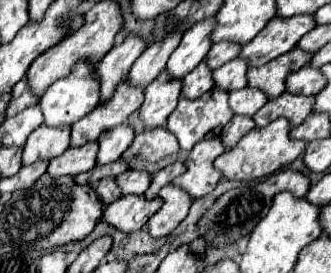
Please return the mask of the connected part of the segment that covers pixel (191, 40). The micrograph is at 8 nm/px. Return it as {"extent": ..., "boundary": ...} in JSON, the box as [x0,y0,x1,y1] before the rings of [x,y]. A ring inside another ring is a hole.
{"extent":[168,16,214,78],"boundary":[[[214,16],[190,26],[178,48],[172,52],[168,60],[168,72],[172,78],[184,78],[210,50],[210,32],[214,30]]]}

